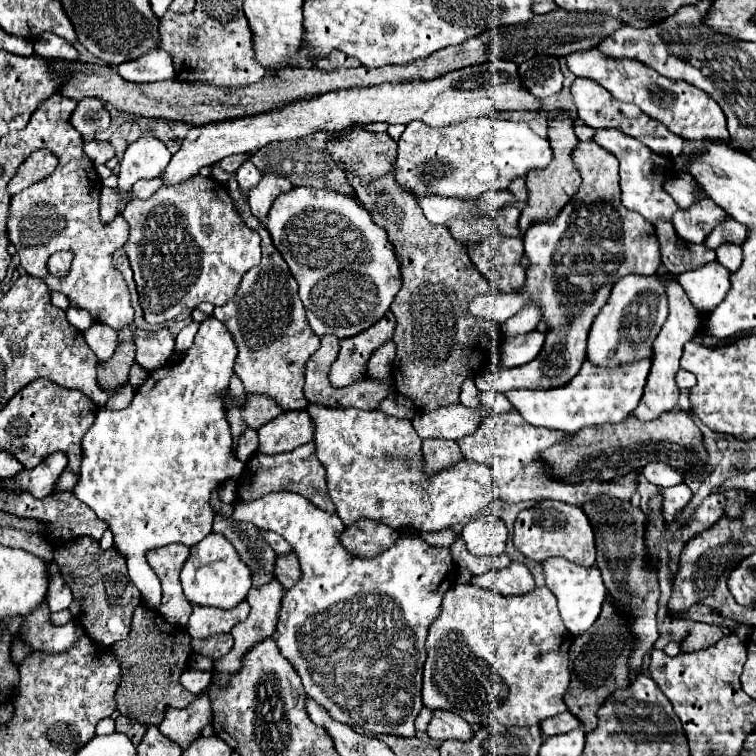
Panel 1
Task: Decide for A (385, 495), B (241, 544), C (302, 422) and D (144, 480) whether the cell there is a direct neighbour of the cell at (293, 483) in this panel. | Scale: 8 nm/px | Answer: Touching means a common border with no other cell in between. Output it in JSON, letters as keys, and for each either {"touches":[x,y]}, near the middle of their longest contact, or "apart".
{"A":{"touches":[326,477]},"B":"apart","C":{"touches":[284,452]},"D":{"touches":[241,471]}}

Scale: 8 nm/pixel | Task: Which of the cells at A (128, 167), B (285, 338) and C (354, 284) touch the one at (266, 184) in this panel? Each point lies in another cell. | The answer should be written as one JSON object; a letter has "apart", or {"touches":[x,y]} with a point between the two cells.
{"A":"apart","B":{"touches":[253,213]},"C":{"touches":[275,199]}}

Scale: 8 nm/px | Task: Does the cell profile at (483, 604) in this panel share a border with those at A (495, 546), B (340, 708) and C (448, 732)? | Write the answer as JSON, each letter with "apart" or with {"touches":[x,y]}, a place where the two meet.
{"A":"apart","B":{"touches":[425,641]},"C":{"touches":[455,714]}}

